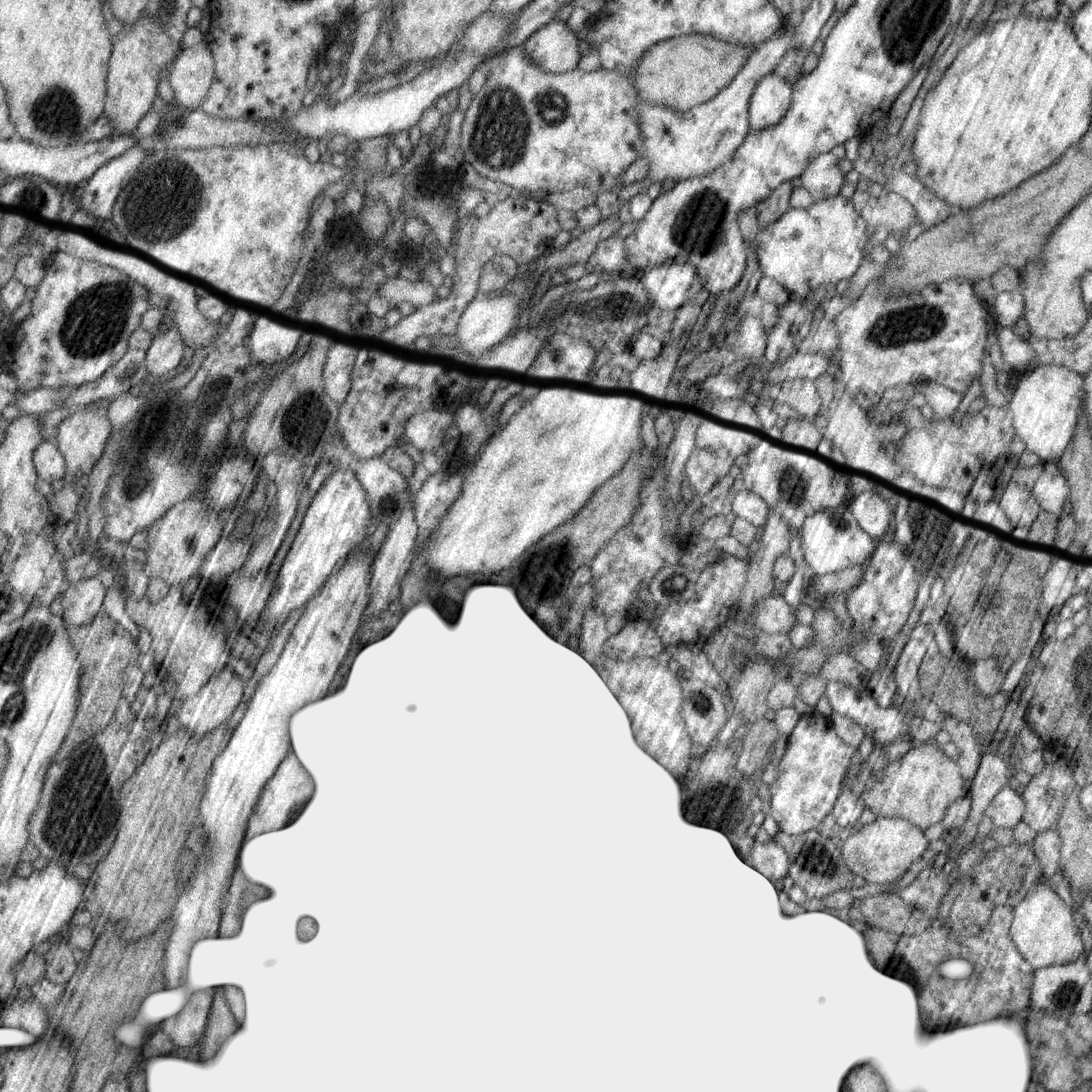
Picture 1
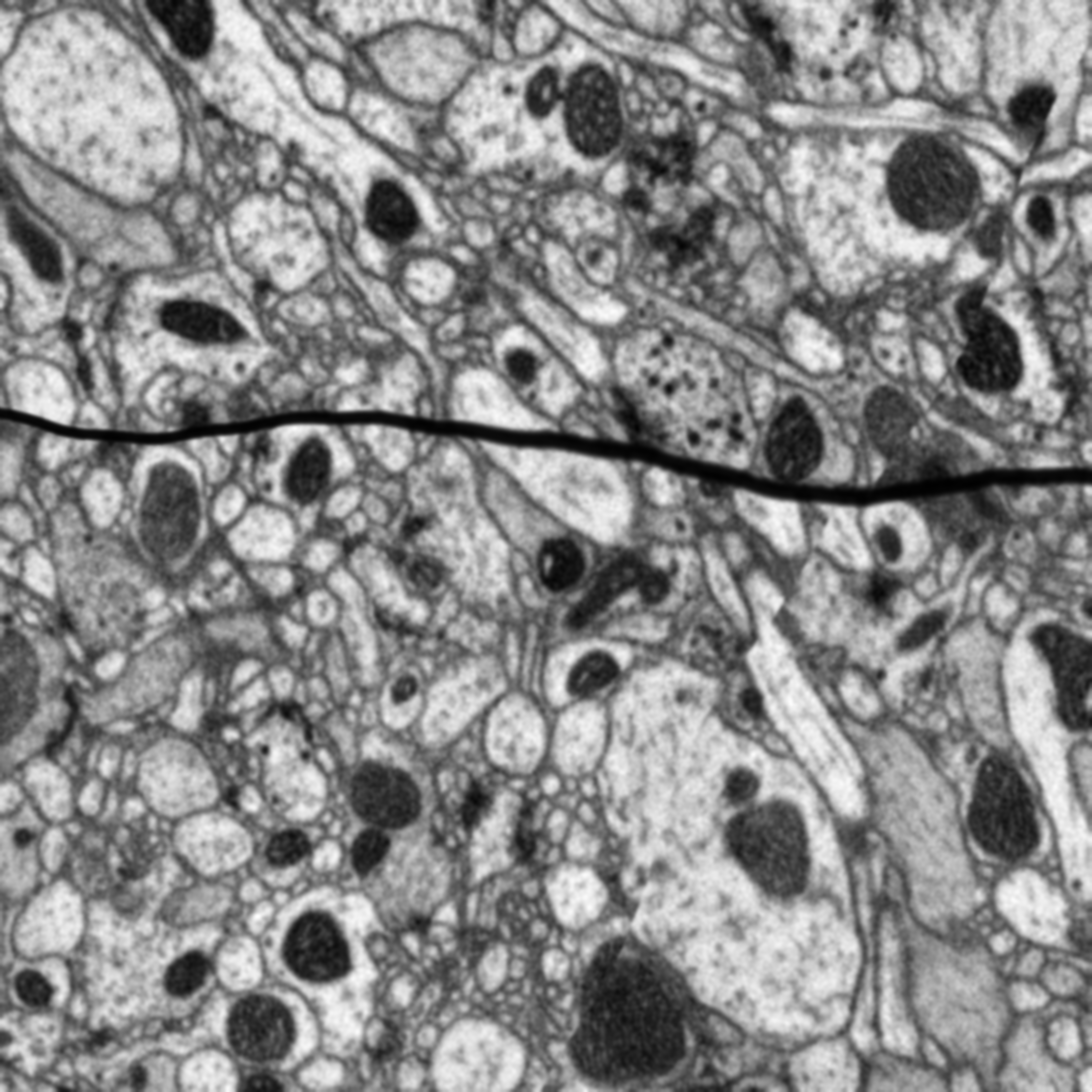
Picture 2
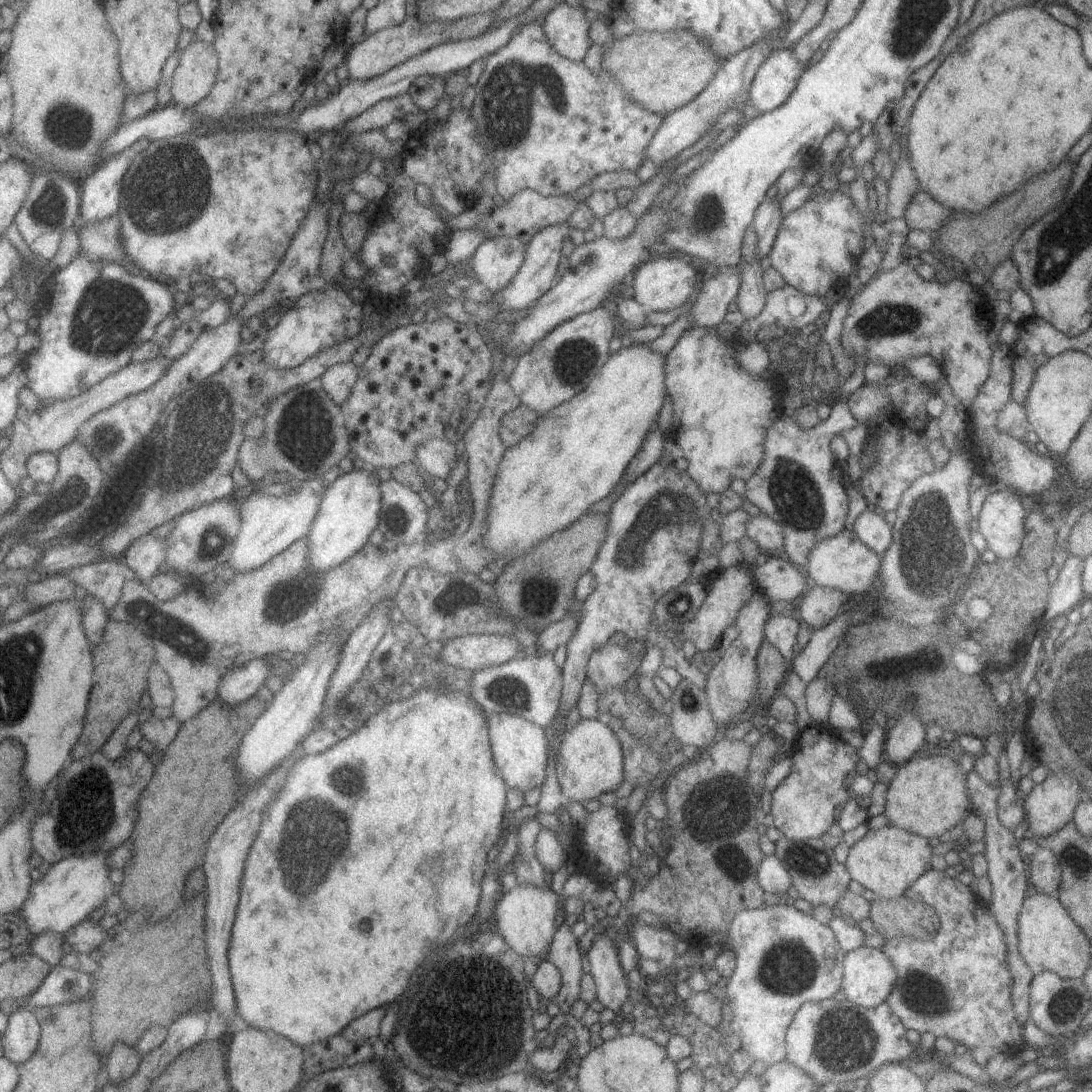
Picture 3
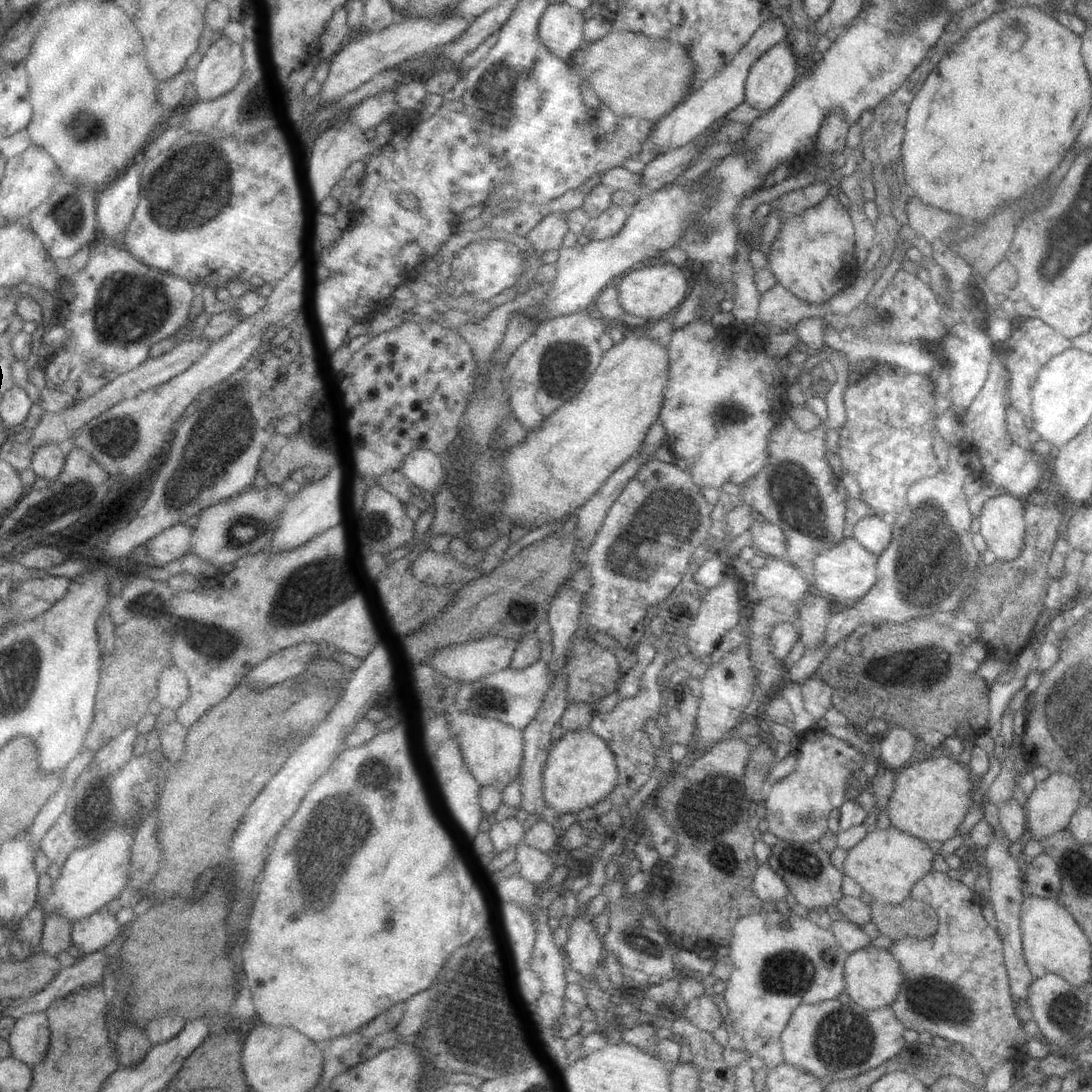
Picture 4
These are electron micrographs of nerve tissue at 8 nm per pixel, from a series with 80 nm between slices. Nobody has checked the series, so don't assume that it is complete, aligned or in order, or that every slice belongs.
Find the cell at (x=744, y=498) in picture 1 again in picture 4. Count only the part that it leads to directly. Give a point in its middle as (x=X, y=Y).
(x=769, y=539)

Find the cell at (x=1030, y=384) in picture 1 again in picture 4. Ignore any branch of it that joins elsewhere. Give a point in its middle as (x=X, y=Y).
(x=1068, y=390)

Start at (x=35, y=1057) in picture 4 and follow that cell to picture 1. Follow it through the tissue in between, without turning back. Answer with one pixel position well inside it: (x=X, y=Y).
(x=24, y=1022)

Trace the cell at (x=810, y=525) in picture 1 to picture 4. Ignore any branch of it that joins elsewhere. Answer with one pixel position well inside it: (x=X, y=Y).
(x=847, y=570)

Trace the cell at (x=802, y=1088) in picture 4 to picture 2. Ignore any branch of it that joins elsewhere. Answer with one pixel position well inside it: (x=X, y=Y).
(x=320, y=1074)

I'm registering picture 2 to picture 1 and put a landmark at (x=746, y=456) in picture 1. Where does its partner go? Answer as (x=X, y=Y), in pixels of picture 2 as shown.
(x=357, y=440)

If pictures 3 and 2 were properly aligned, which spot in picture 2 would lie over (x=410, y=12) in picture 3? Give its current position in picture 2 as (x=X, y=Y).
(x=687, y=6)

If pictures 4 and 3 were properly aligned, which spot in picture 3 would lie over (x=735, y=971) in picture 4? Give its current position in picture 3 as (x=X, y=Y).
(x=744, y=968)

